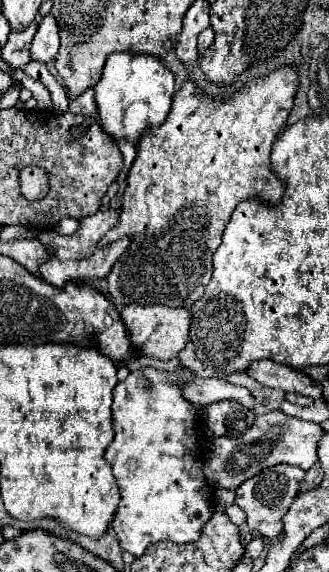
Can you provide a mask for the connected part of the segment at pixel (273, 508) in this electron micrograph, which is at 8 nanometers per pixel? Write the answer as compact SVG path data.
M278 464L274 468L266 468L254 478L246 480L236 490L236 504L246 512L246 522L252 530L260 532L266 538L276 538L282 532L282 516L288 512L292 500L296 498L300 484L304 482L306 472L298 466Z

